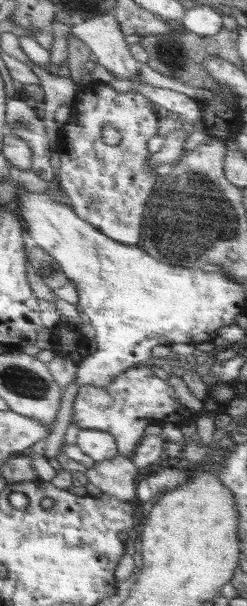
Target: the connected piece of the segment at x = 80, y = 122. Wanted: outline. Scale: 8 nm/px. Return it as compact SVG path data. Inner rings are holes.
M89 83L76 93L76 99L70 106L70 117L63 125L58 139L57 150L61 156L60 168L56 171L58 182L56 193L67 201L71 208L83 220L94 225L102 233L123 244L137 244L141 238L142 220L145 218L145 202L152 194L151 188L159 176L149 167L147 140L157 134L157 120L160 118L151 108L151 100L135 91L115 92L110 84ZM111 124L121 134L121 141L115 146L103 142L101 128Z

